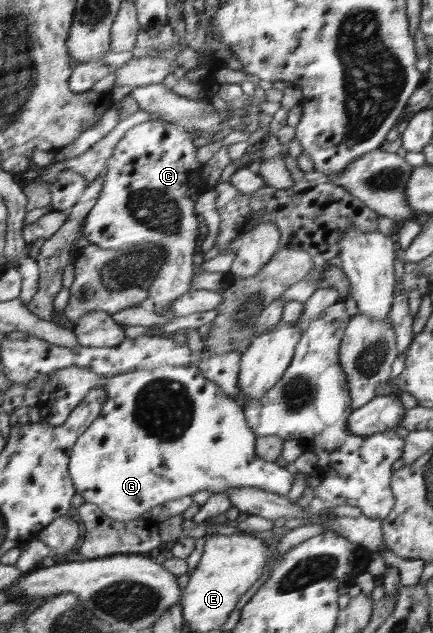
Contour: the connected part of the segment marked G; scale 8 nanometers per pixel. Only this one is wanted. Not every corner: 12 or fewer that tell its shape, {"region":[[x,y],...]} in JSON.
{"region":[[201,365],[57,370],[36,406],[85,501],[126,522],[202,490],[286,496]]}

